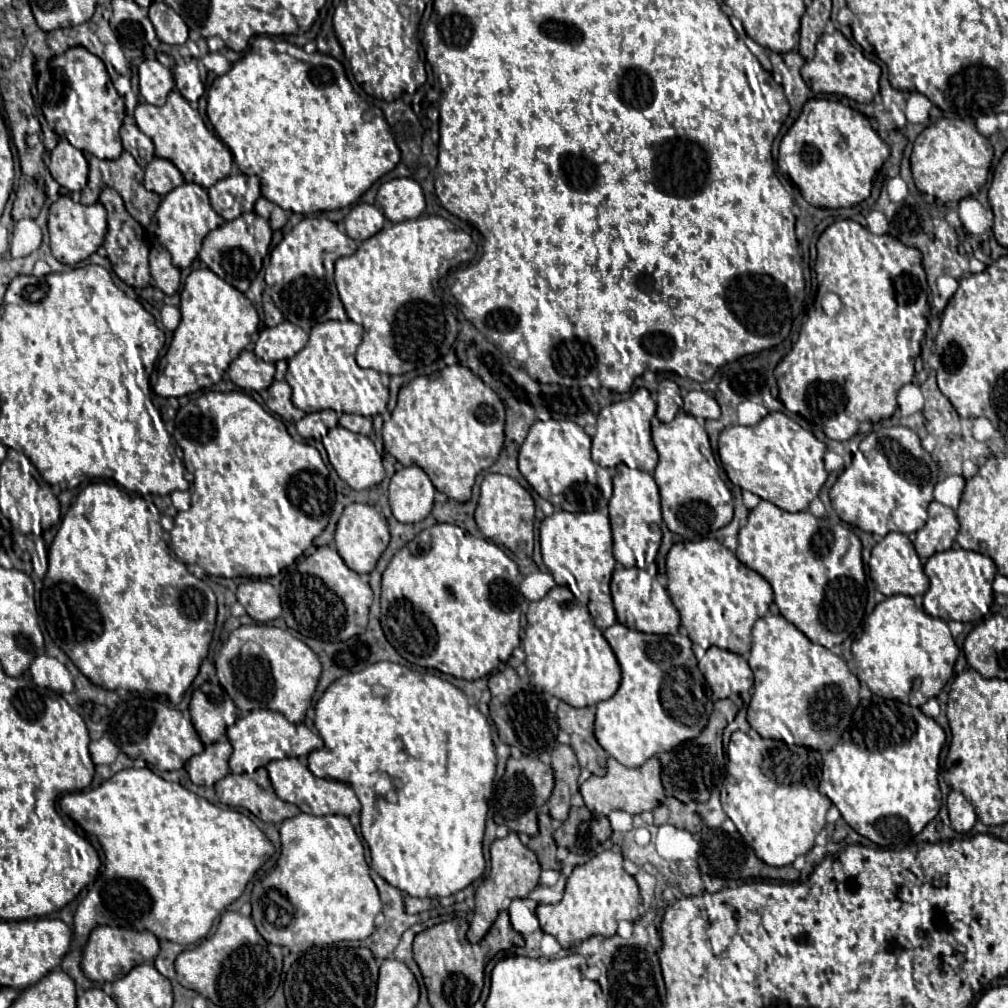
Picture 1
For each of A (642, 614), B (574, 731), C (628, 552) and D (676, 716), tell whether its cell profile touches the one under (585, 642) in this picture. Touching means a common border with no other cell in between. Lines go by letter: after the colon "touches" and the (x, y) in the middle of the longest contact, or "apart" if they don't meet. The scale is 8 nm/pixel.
A: apart
B: touches (575, 707)
C: apart
D: touches (619, 666)

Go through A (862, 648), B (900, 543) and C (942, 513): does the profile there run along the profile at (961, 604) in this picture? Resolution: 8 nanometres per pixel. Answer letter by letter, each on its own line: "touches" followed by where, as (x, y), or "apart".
A: touches (934, 616)
B: touches (926, 577)
C: touches (936, 553)

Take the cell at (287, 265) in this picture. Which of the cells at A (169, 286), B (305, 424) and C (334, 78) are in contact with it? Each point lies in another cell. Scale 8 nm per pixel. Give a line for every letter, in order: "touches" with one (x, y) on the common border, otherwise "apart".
A: apart
B: apart
C: touches (313, 213)

